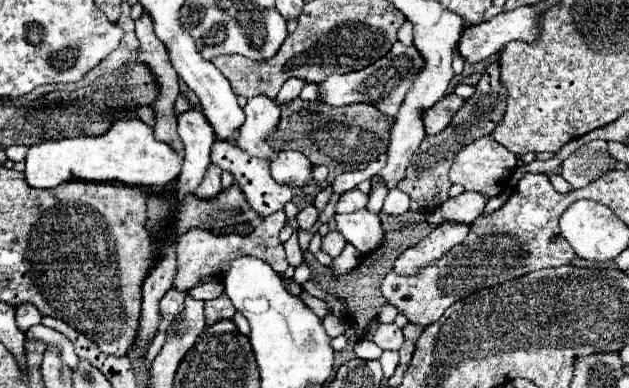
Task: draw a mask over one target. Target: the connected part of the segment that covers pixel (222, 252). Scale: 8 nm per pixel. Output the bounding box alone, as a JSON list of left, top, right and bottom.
[174,211,288,291]

